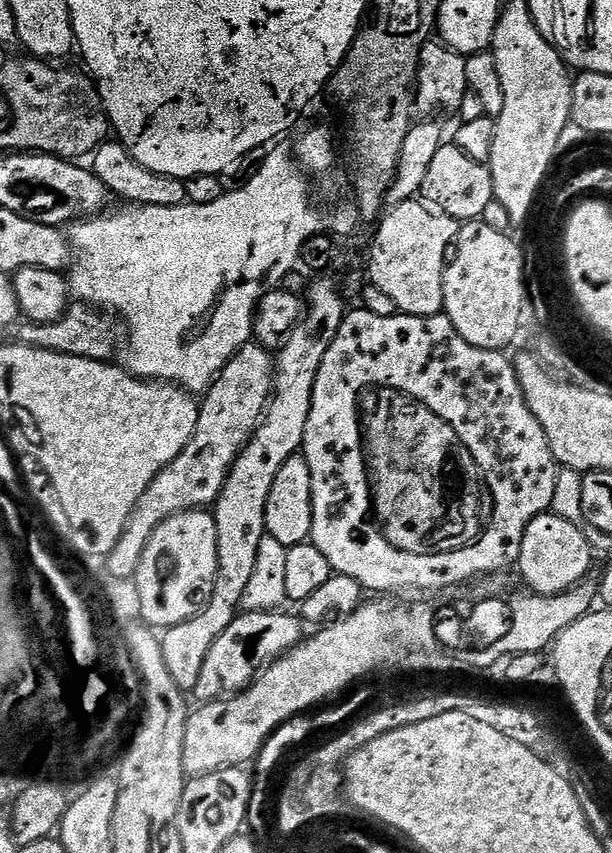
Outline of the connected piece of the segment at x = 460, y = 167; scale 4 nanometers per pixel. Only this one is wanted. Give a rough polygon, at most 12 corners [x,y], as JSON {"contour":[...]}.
{"contour":[[440,145],[420,196],[435,211],[481,219],[496,186],[488,164]]}

